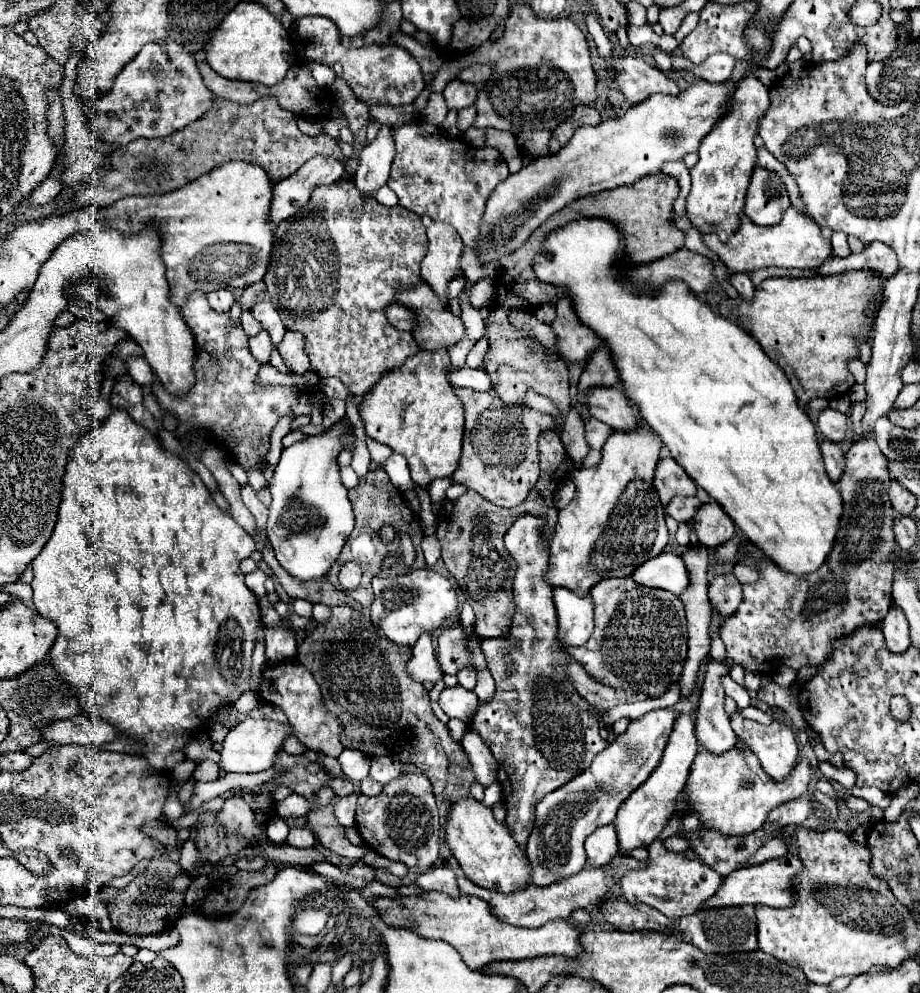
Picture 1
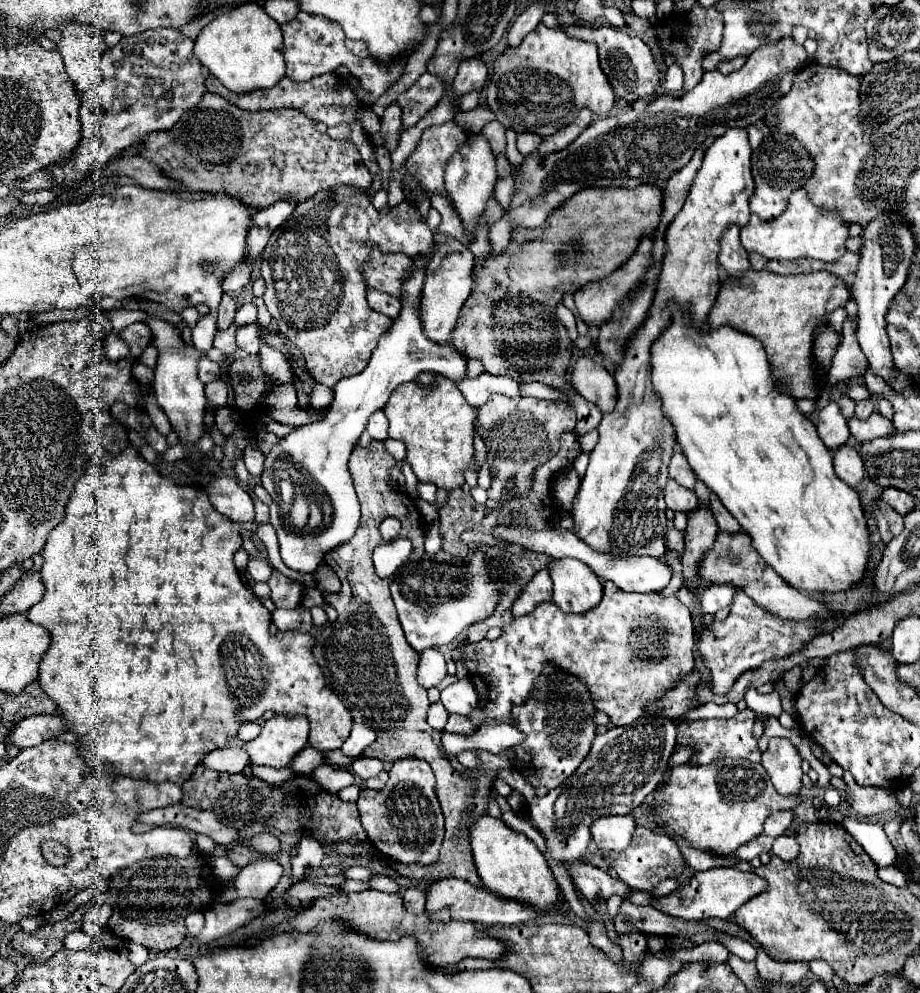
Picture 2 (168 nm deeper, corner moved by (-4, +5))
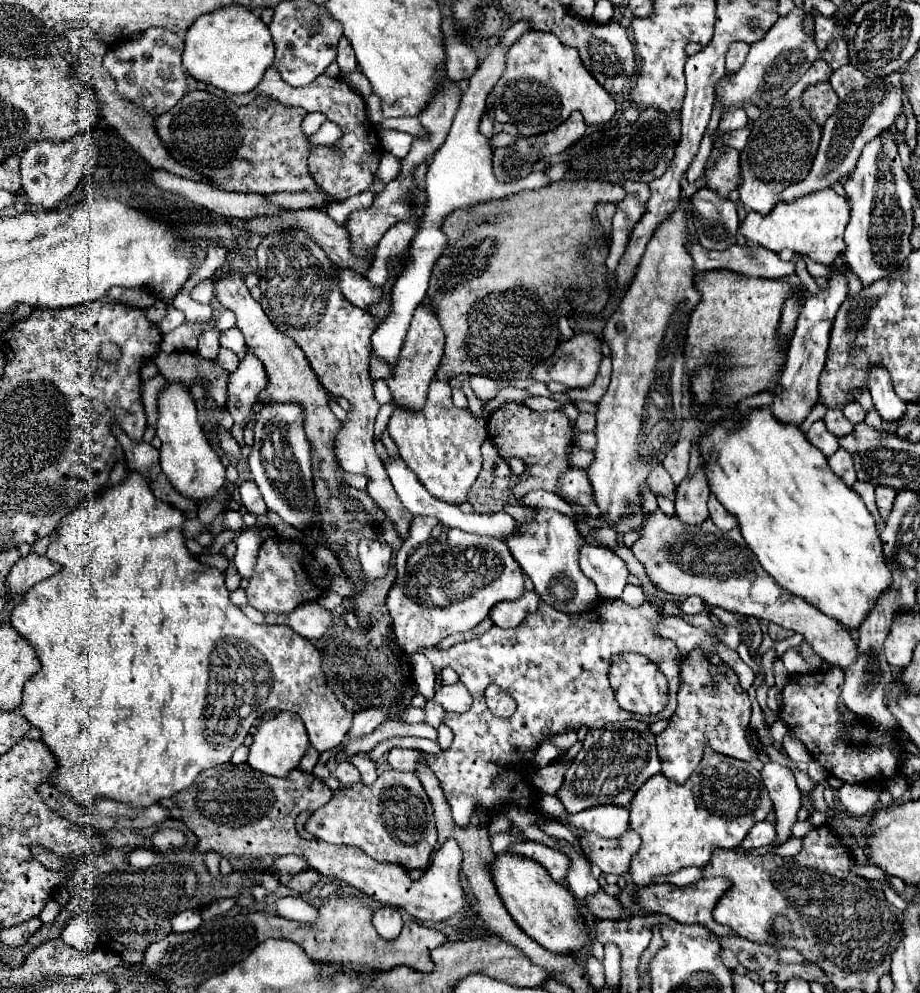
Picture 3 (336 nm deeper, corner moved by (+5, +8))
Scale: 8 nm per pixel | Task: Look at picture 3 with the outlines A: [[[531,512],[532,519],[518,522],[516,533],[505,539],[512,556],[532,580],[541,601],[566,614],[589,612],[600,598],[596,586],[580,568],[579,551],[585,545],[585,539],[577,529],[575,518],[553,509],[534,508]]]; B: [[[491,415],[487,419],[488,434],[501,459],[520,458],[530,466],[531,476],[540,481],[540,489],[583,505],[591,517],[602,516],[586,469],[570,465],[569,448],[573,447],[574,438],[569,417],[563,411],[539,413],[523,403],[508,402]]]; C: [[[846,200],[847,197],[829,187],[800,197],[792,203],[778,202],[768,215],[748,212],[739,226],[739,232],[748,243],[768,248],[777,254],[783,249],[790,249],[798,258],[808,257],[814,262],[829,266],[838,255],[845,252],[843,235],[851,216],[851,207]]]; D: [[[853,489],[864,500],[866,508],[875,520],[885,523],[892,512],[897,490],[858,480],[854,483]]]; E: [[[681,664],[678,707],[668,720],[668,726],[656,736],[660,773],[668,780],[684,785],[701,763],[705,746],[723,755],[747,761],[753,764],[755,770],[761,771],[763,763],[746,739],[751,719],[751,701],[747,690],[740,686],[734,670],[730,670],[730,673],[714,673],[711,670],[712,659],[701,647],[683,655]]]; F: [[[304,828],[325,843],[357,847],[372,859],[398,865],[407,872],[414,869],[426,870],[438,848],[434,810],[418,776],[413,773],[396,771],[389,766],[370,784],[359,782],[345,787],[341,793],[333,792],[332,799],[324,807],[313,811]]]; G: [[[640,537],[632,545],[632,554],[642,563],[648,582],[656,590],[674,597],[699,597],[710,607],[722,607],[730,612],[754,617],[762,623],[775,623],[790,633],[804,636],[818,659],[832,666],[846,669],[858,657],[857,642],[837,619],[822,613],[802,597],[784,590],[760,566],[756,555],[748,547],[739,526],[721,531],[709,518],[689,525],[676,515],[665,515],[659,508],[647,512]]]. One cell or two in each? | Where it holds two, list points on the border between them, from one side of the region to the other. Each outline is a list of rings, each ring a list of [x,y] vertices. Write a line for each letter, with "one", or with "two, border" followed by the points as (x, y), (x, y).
A: one
B: two, border (571, 466), (557, 479), (561, 495)
C: one
D: two, border (875, 486), (874, 502), (880, 520)
E: one
F: one
G: one

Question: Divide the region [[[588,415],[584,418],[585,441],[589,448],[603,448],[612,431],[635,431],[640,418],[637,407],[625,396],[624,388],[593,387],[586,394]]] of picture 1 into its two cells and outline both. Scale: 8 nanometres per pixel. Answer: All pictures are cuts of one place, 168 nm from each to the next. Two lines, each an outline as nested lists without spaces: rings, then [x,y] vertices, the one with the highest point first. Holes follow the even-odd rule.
[[[593,387],[586,394],[588,414],[609,425],[614,431],[635,431],[640,418],[637,407],[625,396],[624,388]]]
[[[590,414],[584,418],[585,441],[589,444],[589,448],[600,449],[603,448],[605,440],[614,431],[612,427],[593,418]]]

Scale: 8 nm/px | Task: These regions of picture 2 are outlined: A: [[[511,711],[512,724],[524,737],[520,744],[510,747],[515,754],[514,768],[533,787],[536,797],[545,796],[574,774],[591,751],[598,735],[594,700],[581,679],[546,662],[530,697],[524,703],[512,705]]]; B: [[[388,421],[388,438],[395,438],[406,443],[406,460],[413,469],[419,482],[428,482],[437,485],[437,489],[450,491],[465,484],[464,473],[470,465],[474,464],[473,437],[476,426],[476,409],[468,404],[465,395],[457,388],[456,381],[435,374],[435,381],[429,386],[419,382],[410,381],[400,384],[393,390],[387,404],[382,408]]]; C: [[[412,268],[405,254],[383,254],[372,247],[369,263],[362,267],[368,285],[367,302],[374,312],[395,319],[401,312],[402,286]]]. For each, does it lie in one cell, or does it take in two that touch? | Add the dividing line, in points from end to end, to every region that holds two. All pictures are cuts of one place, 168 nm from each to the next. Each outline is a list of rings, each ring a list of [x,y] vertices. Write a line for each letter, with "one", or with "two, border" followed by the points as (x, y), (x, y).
A: one
B: one
C: two, border (368, 288), (373, 287), (390, 293), (398, 300)

